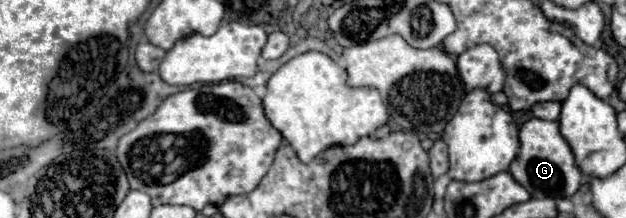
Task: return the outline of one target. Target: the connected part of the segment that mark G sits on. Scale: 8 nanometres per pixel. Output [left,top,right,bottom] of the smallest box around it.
[509,118,581,198]

